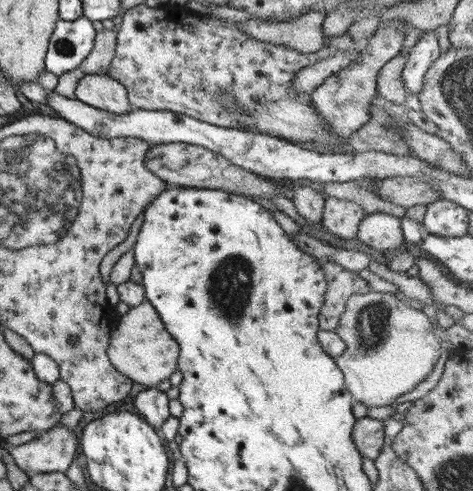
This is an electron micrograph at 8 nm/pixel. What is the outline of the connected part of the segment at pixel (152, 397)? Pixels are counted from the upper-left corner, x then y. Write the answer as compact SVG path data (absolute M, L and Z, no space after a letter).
M150 387L138 393L133 400L138 415L156 430L160 430L166 419L170 418L169 399L166 392Z

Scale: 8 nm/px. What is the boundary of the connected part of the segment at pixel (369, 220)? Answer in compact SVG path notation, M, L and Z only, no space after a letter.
M370 213L359 222L358 238L376 250L394 253L405 247L401 218L387 213Z

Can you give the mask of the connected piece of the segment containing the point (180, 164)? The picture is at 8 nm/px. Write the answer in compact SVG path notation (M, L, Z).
M177 142L153 145L145 154L145 165L146 168L150 169L150 172L172 186L217 189L236 195L244 195L244 197L259 196L269 200L280 195L278 186L270 179L232 164L221 154L193 144Z

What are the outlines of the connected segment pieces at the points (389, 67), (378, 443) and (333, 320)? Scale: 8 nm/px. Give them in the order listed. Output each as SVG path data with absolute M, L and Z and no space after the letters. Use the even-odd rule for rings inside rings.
M410 54L394 56L377 76L377 96L385 98L397 105L406 104L407 94L403 85L402 73Z
M369 417L360 418L351 432L351 437L363 458L375 461L380 455L384 442L384 422Z
M320 258L319 260L328 283L324 304L320 309L319 327L322 330L334 331L347 300L353 294L366 294L369 291L369 284L360 277L358 272L346 270L332 259Z

